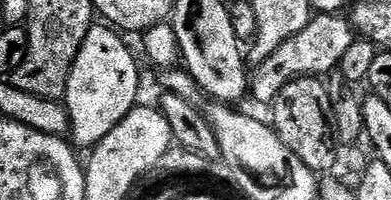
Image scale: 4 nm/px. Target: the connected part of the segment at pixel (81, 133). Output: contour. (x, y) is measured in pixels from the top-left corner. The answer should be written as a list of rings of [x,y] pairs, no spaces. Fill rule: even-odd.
[[[104,23],[93,24],[92,30],[86,35],[86,43],[82,43],[82,51],[78,51],[78,59],[74,59],[70,83],[62,101],[68,107],[71,140],[81,150],[91,150],[99,141],[106,139],[106,135],[110,135],[110,131],[114,131],[114,127],[118,127],[118,123],[122,123],[122,119],[126,119],[126,115],[138,104],[136,96],[140,93],[140,69],[136,66],[136,57],[131,47],[123,39],[115,28]]]

